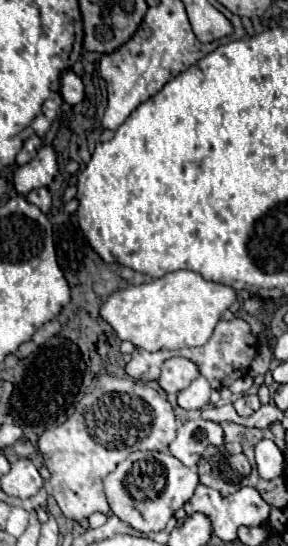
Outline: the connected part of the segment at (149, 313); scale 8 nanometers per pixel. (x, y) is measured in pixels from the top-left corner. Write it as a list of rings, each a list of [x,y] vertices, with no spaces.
[[[174,271],[174,273],[166,273],[160,279],[152,279],[150,283],[128,285],[126,289],[112,293],[100,307],[100,317],[114,329],[118,339],[130,341],[140,349],[146,351],[182,349],[182,347],[204,345],[212,335],[212,329],[218,323],[220,315],[234,303],[234,299],[236,299],[236,291],[228,285],[206,281],[202,275],[194,271]]]

